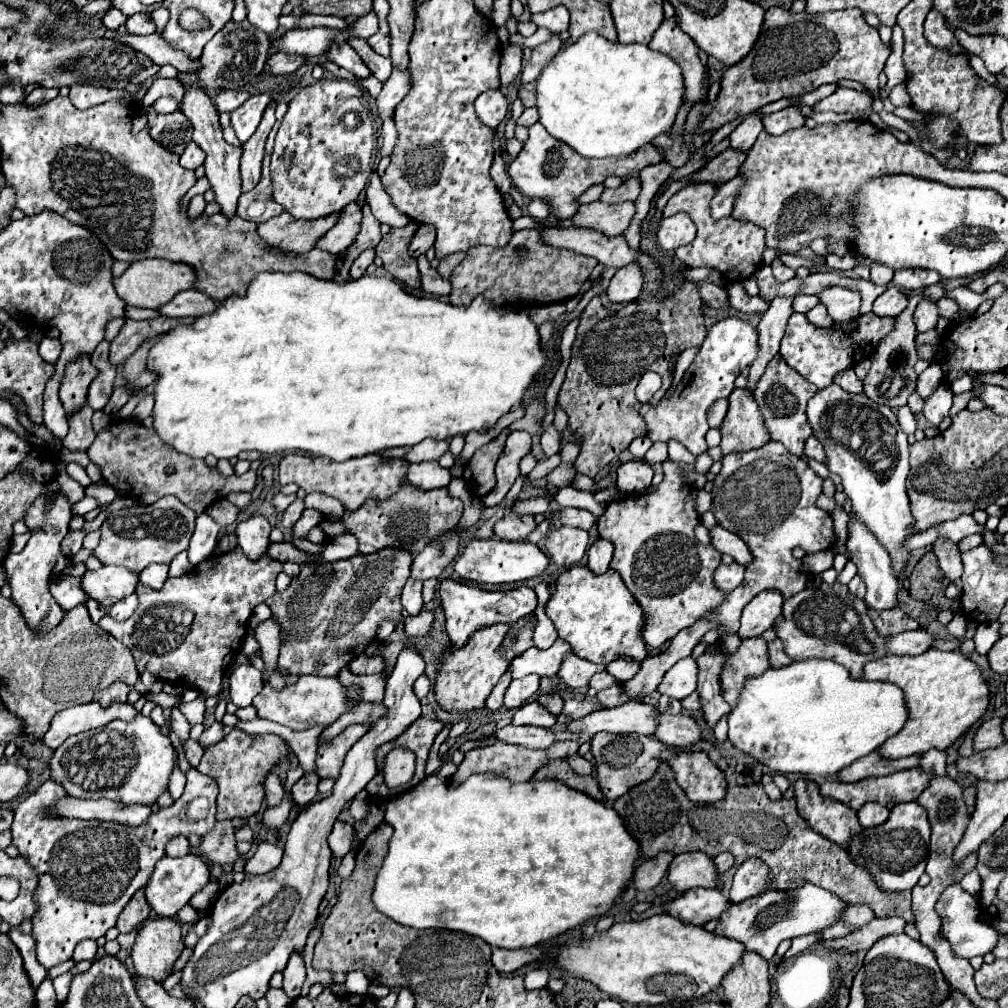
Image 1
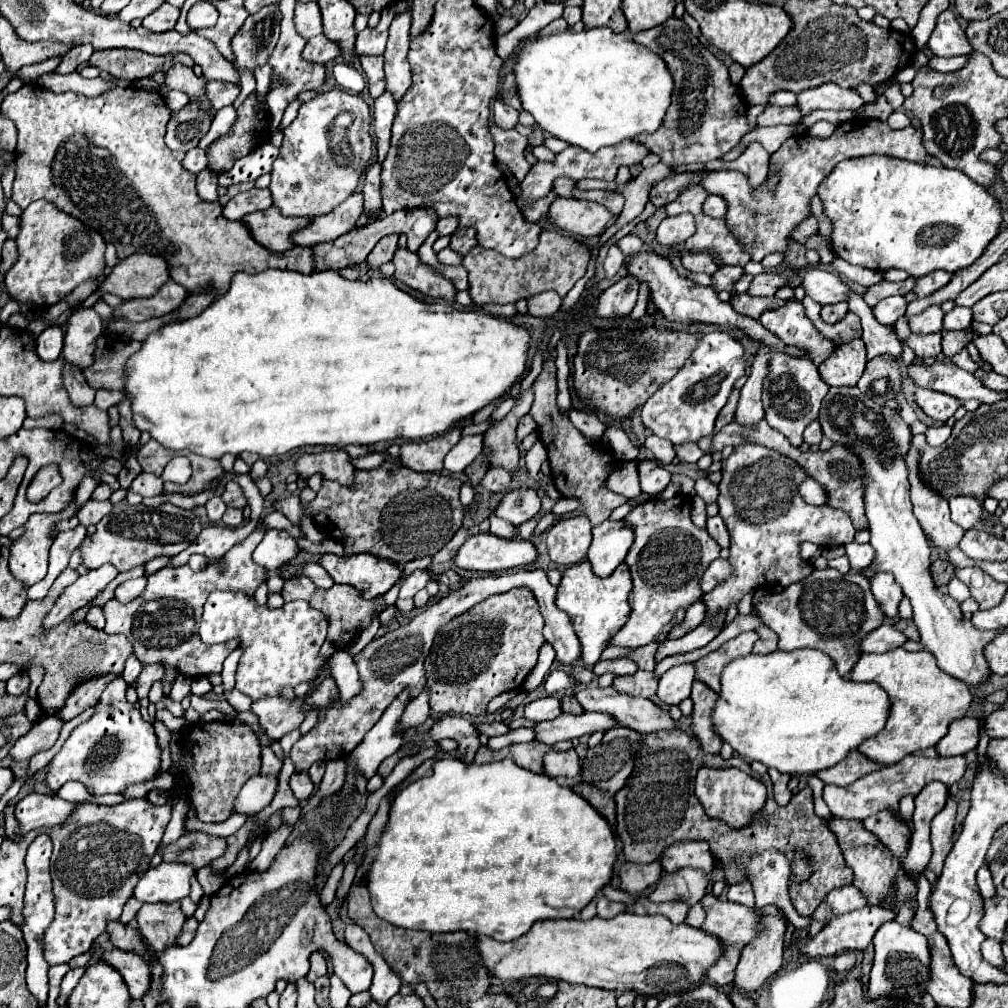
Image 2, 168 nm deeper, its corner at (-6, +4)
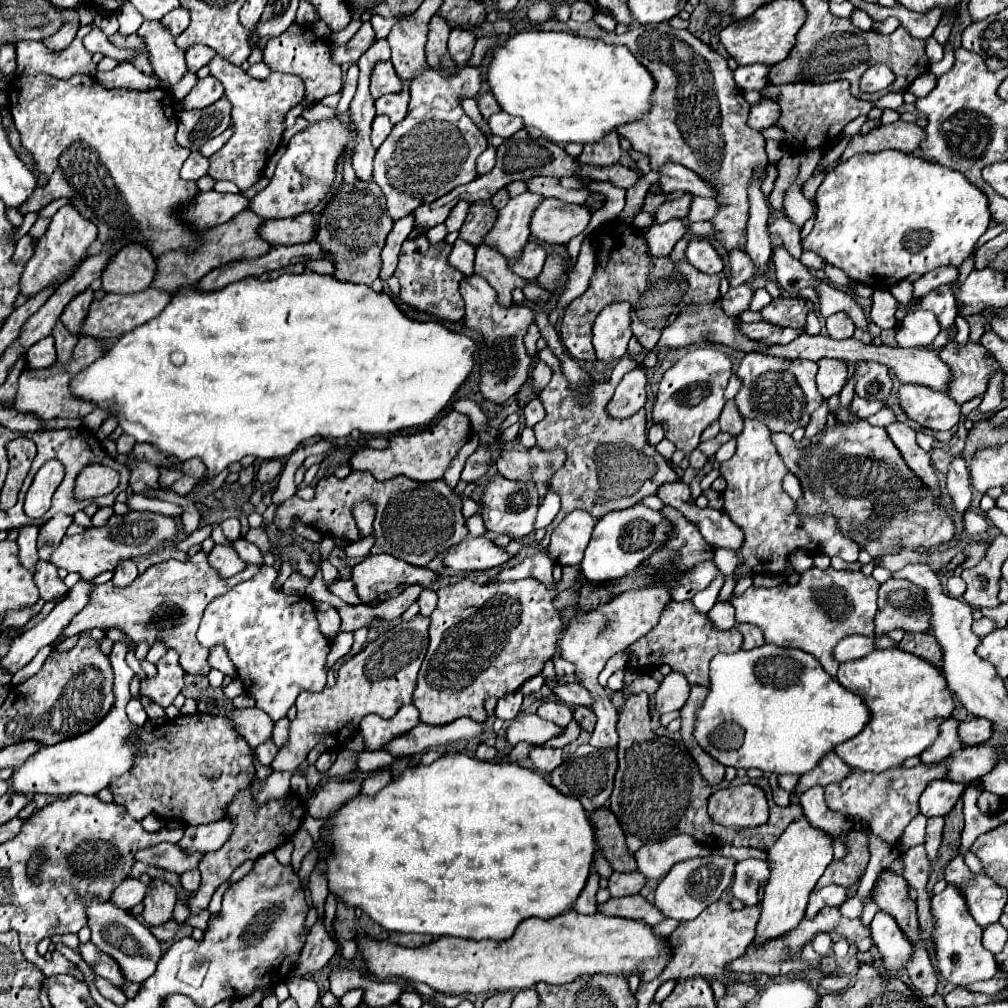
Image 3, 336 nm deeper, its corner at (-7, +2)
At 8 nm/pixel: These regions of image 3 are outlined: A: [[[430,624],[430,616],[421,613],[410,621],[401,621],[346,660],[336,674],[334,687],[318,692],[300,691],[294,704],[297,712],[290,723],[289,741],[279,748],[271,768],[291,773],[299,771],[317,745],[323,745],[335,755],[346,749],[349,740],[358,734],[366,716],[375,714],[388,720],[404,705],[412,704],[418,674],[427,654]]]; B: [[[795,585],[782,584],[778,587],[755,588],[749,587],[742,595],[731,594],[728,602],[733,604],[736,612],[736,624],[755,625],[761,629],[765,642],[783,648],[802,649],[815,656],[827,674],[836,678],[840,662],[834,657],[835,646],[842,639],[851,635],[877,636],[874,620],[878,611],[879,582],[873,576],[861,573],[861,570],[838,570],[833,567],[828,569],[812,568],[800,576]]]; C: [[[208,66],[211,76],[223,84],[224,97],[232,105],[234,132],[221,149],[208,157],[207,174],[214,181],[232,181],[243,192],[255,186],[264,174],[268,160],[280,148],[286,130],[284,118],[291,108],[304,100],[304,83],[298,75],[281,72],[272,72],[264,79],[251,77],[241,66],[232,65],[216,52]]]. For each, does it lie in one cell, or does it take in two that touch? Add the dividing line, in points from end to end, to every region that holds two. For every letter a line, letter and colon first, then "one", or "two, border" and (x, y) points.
A: one
B: one
C: one

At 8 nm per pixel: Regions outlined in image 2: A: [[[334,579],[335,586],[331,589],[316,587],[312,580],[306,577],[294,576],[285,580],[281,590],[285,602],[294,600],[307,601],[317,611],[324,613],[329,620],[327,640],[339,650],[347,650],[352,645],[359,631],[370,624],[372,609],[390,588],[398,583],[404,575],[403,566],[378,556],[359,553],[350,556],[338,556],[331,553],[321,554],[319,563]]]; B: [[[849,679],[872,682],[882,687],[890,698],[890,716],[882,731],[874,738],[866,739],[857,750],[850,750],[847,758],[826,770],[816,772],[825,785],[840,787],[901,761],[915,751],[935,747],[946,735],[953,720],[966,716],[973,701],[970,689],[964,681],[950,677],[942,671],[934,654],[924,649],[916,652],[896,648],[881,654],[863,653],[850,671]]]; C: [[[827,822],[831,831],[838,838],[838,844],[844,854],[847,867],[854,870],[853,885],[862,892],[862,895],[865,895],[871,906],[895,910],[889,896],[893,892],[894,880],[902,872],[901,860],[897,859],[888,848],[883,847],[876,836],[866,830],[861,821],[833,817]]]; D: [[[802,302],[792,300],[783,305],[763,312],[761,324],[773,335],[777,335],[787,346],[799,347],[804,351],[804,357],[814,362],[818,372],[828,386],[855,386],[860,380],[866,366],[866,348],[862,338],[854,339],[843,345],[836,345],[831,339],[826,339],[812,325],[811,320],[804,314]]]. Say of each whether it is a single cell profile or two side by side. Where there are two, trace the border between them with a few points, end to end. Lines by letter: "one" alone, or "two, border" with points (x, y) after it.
A: two, border (336, 585), (350, 585), (365, 599), (380, 597)
B: two, border (857, 751), (870, 759), (883, 765)
C: one
D: two, border (836, 345), (830, 354), (817, 366)

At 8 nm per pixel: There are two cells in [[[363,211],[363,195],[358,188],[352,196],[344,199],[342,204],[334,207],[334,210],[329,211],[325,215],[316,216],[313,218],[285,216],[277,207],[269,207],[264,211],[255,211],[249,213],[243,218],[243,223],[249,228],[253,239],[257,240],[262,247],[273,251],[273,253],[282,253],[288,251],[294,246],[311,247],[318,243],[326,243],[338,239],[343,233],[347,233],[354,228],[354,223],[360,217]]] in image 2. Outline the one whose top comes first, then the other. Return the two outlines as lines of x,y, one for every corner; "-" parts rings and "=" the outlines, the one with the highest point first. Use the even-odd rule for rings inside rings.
358,188
342,204
325,215
310,218
310,223
292,234
294,246
311,247
338,239
343,233
354,228
354,223
363,211
363,195
=
273,206
264,211
247,214
243,223
258,244
262,244
262,247
273,253
282,253
294,247
292,234
306,227
310,218
285,216

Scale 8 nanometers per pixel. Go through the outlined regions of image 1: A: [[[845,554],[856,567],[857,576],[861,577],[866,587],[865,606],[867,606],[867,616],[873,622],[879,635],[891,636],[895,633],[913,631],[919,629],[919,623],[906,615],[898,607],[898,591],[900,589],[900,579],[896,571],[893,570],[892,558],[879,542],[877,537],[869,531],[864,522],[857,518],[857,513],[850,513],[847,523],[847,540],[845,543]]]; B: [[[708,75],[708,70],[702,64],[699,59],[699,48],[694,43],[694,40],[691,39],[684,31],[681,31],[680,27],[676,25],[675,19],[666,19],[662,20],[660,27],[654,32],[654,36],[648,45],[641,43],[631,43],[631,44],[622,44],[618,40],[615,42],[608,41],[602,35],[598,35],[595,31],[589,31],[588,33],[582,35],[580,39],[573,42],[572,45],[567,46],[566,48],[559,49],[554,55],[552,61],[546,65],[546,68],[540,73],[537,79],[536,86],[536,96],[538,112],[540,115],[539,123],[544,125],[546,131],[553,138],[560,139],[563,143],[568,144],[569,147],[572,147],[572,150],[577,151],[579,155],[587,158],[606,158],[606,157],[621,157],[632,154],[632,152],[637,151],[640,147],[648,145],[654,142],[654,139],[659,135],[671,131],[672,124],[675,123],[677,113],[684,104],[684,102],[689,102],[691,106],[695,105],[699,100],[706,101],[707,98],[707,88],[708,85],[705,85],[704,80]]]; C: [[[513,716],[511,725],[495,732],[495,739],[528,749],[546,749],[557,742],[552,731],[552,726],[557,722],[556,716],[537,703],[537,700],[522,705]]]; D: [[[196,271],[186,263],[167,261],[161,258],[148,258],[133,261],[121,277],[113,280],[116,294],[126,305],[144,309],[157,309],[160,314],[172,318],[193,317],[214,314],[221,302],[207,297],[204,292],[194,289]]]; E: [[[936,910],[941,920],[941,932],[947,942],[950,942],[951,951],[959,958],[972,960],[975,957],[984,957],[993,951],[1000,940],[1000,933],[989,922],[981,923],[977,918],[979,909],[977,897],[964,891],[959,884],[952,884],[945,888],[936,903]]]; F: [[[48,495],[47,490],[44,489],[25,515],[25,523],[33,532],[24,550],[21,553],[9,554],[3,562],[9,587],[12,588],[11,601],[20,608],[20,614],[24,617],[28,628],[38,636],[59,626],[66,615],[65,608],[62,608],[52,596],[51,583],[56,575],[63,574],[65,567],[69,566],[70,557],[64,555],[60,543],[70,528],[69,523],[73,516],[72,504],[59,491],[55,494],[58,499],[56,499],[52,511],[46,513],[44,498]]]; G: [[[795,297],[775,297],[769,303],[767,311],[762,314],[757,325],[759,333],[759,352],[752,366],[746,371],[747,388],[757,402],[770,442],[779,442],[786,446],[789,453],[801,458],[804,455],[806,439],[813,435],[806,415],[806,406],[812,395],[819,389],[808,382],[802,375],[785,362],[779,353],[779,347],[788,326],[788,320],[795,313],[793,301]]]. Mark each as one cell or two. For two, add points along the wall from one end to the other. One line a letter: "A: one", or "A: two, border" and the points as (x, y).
A: two, border (867, 607), (870, 606), (878, 610), (897, 607)
B: two, border (647, 46), (664, 52), (679, 66), (683, 76), (683, 98), (685, 100)
C: two, border (511, 724), (529, 724), (551, 728)
D: two, border (193, 289), (180, 290), (157, 310)
E: one
F: one
G: two, border (778, 351), (764, 367), (763, 373), (755, 383), (752, 392)

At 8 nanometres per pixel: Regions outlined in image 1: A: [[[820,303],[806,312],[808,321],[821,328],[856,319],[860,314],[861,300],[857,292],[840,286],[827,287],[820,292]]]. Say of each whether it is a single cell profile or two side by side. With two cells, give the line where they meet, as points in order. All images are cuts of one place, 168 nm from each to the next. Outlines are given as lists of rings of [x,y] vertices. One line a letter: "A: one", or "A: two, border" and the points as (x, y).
A: two, border (820, 302), (827, 308), (827, 313), (834, 323)

